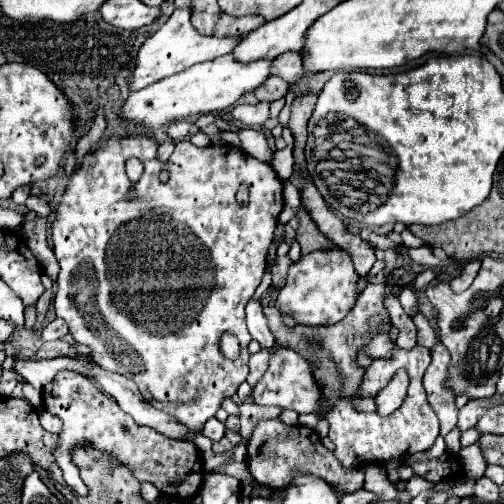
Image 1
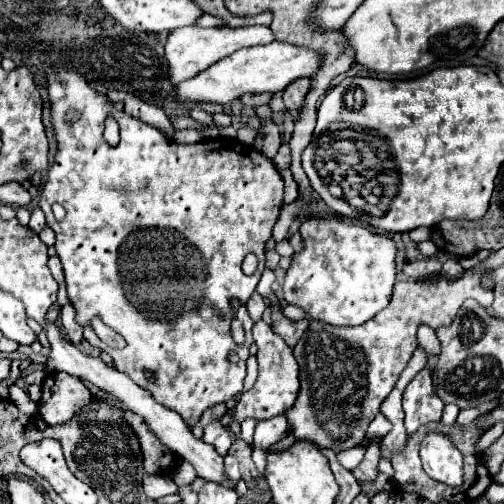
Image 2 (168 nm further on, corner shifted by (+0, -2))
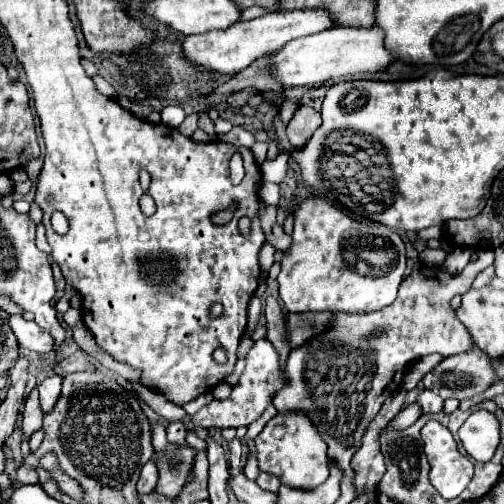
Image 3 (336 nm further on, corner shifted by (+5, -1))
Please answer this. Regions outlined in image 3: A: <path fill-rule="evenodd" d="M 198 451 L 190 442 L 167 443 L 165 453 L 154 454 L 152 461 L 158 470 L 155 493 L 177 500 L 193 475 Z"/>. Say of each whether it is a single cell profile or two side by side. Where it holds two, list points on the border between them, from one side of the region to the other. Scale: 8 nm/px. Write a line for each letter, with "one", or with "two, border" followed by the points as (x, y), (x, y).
A: one

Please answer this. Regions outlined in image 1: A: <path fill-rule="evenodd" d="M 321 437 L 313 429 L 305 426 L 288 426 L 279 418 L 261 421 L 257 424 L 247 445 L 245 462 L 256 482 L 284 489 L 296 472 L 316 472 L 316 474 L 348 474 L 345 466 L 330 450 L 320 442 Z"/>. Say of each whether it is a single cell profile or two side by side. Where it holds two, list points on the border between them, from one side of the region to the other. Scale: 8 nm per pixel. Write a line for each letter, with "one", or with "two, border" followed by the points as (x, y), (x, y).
A: one

